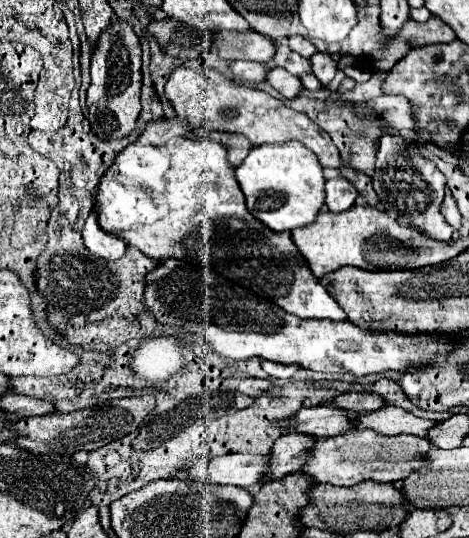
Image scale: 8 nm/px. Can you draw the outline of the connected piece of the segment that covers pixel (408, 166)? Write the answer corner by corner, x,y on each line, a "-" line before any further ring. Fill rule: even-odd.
382,135
380,147
378,147
378,157
376,157
376,173
372,177
374,191
378,193
382,207
398,209
398,215
406,217
410,221
412,229
420,231
422,235
428,235
430,239
450,241
452,227
444,221
444,217
440,213
446,179
436,169
434,163
422,159
418,153
406,151
402,143
408,143
408,141
402,137

